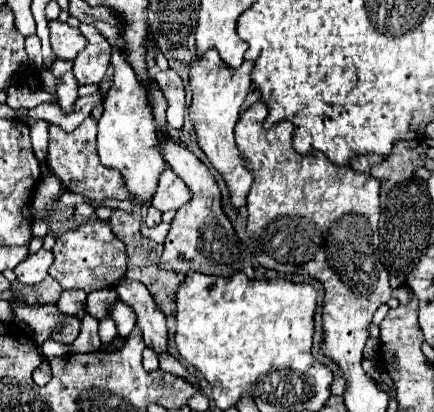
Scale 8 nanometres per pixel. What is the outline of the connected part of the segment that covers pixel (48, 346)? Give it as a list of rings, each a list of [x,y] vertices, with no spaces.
[[[47,340],[41,344],[41,352],[45,356],[65,356],[69,352],[67,344],[57,344],[55,340]]]

